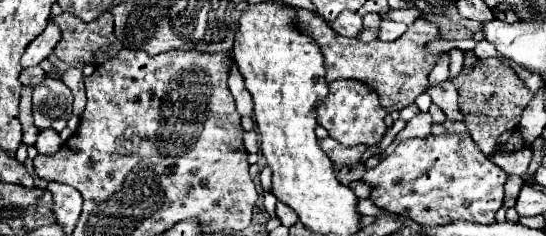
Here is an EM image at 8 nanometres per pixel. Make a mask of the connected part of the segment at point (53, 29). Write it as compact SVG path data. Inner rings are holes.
M48 23L48 27L26 47L22 55L22 67L32 67L44 61L60 41L60 27L56 23Z

